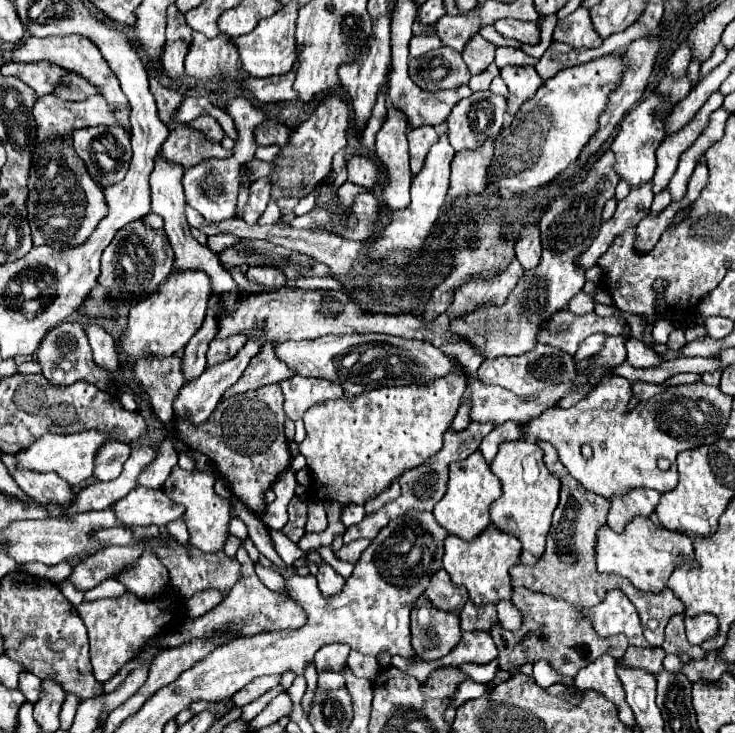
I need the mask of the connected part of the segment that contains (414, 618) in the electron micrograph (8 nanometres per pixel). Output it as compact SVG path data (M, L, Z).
M421 596L411 612L411 638L421 660L439 660L461 640L459 614L443 612Z

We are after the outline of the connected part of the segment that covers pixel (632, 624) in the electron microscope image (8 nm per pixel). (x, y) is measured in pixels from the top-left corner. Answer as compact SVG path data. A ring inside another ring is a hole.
M611 590L605 596L603 602L599 602L593 608L587 608L583 612L583 616L591 622L593 630L601 638L609 638L609 636L615 636L615 634L625 634L629 644L643 646L643 648L653 648L641 632L637 608L627 598L627 594L621 592L621 590Z

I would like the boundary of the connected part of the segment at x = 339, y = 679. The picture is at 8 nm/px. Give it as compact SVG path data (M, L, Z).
M333 672L319 674L319 686L325 690L335 690L335 688L341 688L343 684L345 684L345 680L341 674L333 674Z

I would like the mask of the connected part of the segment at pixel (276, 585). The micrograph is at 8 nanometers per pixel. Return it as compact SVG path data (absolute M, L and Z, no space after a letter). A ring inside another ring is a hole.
M259 562L255 563L255 572L260 581L270 590L286 590L285 579L275 570L262 566Z

